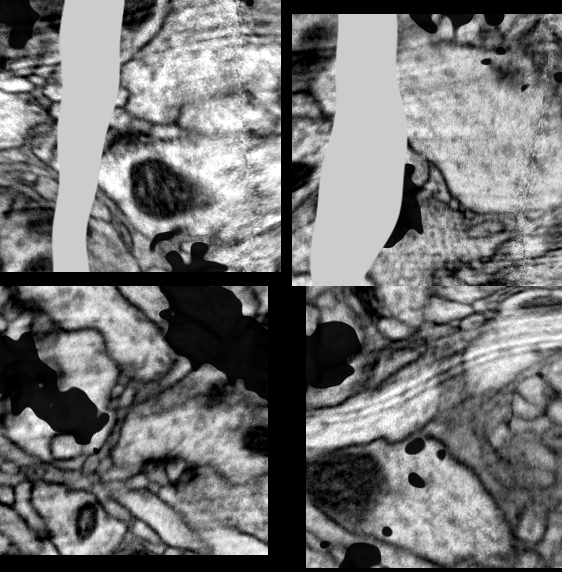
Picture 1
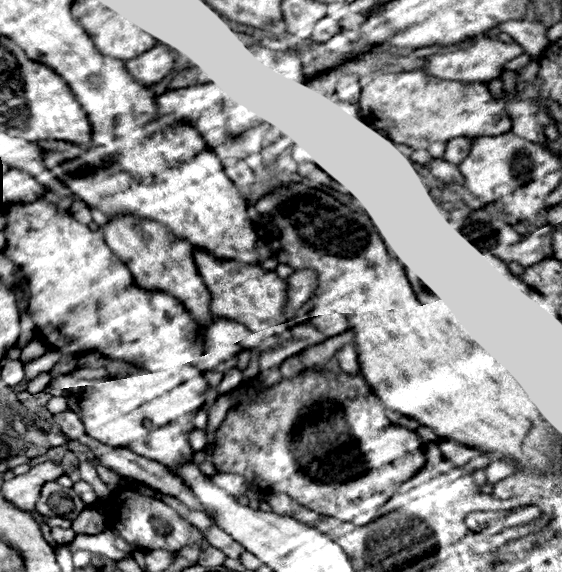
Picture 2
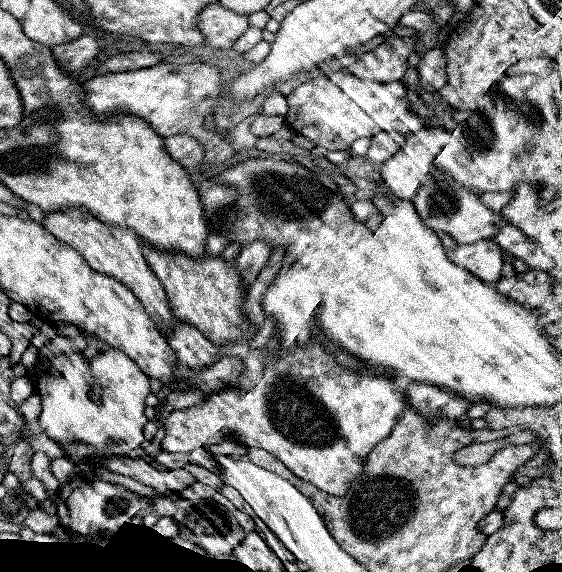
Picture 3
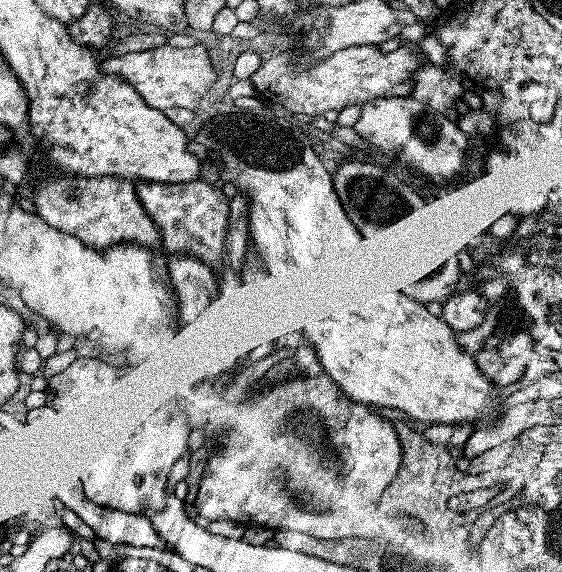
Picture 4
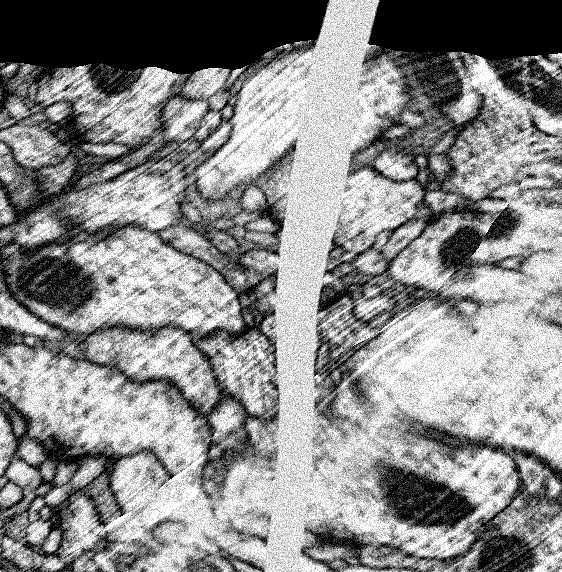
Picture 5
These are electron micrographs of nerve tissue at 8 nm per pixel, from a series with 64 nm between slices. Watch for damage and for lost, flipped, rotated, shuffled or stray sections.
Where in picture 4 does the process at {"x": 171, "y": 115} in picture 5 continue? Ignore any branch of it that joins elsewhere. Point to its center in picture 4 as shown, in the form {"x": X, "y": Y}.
{"x": 202, "y": 7}

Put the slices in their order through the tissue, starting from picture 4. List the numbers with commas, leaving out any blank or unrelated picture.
4, 2, 3, 5, 1

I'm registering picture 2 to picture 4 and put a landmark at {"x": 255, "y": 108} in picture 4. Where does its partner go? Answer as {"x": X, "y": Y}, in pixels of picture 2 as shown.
{"x": 315, "y": 175}

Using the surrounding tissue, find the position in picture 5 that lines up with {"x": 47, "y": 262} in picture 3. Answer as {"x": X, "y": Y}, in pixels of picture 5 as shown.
{"x": 73, "y": 392}

